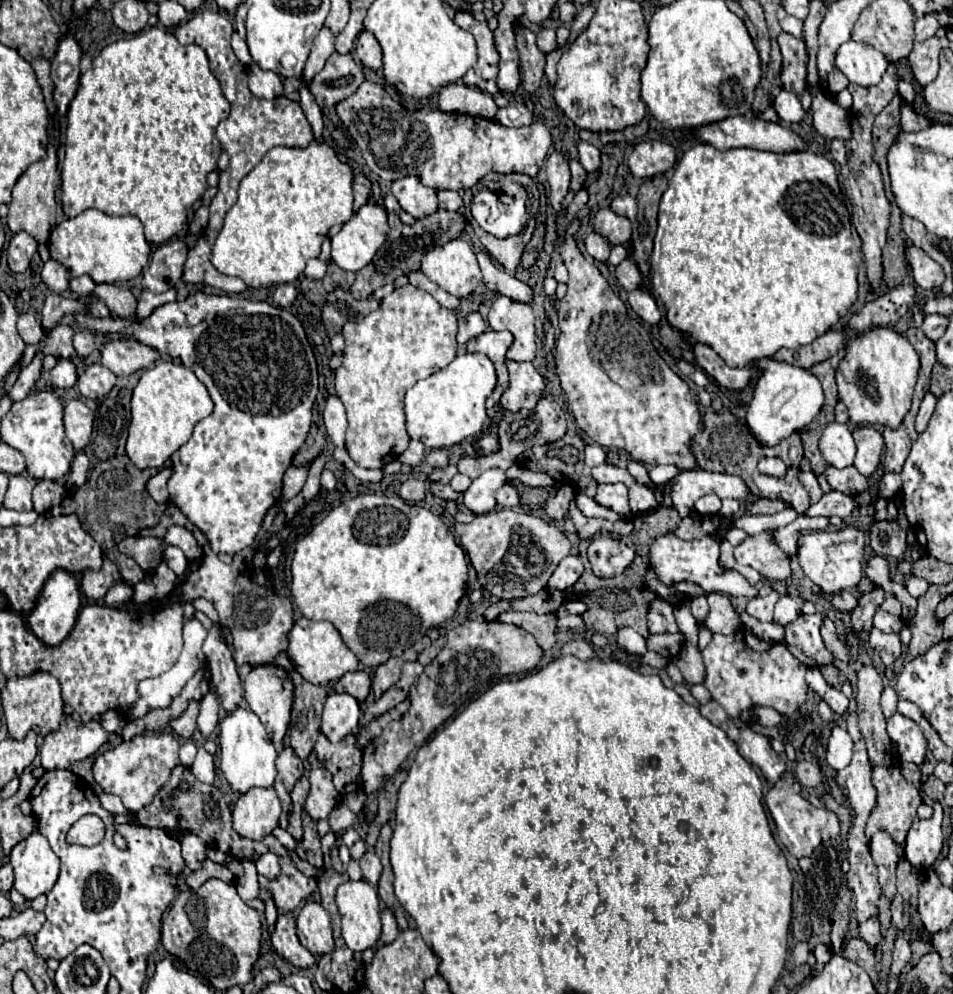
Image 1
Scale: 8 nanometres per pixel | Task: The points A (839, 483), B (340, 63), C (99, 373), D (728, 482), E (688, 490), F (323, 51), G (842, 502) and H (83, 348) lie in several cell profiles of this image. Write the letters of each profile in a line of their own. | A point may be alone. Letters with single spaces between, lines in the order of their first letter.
A
B
C
D E
F
G
H

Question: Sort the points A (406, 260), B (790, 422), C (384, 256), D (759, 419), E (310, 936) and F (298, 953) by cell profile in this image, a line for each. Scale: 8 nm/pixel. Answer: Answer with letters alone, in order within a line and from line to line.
A C
B D
E
F

